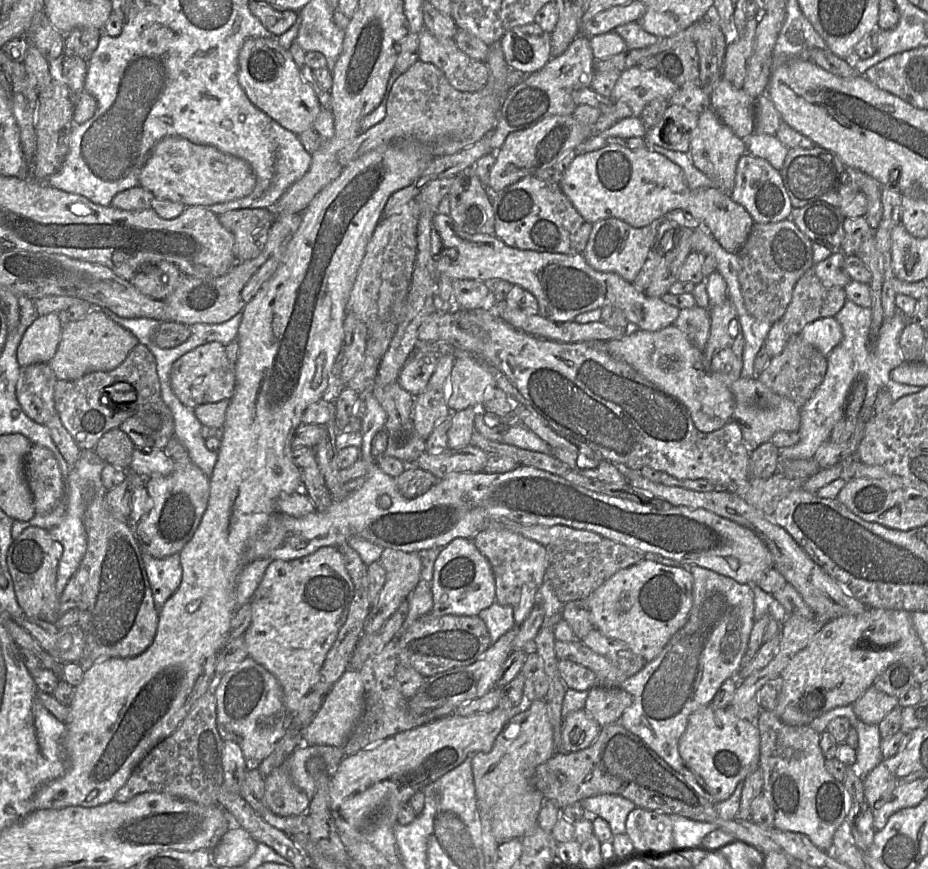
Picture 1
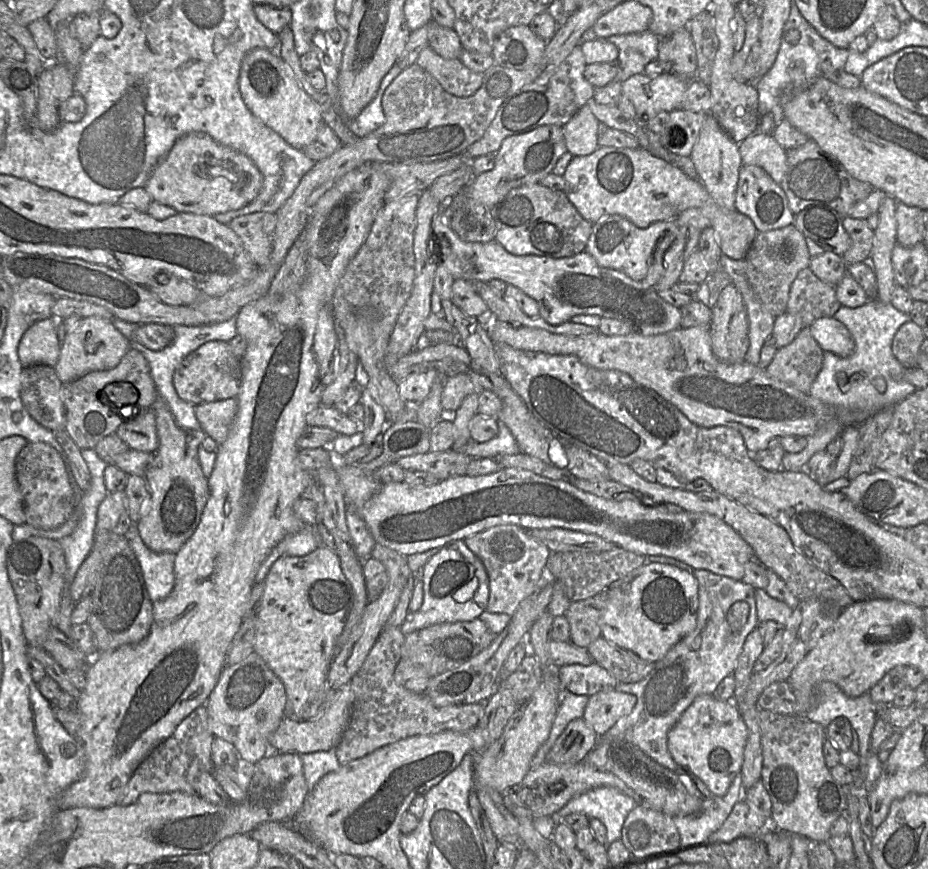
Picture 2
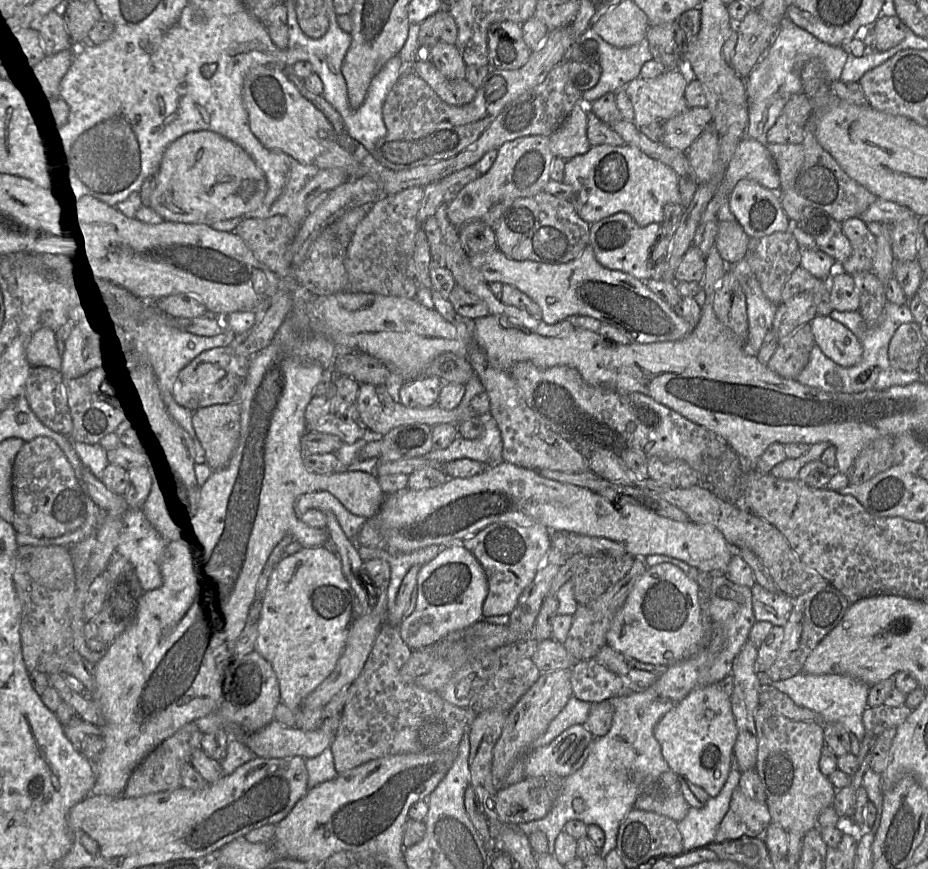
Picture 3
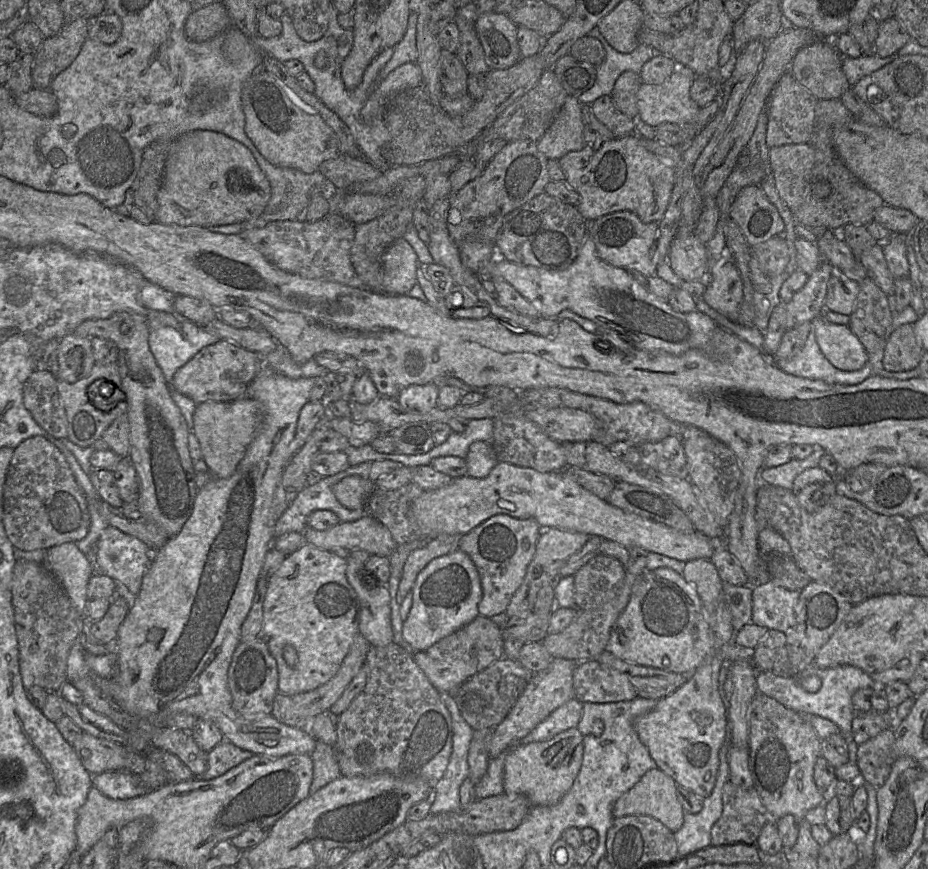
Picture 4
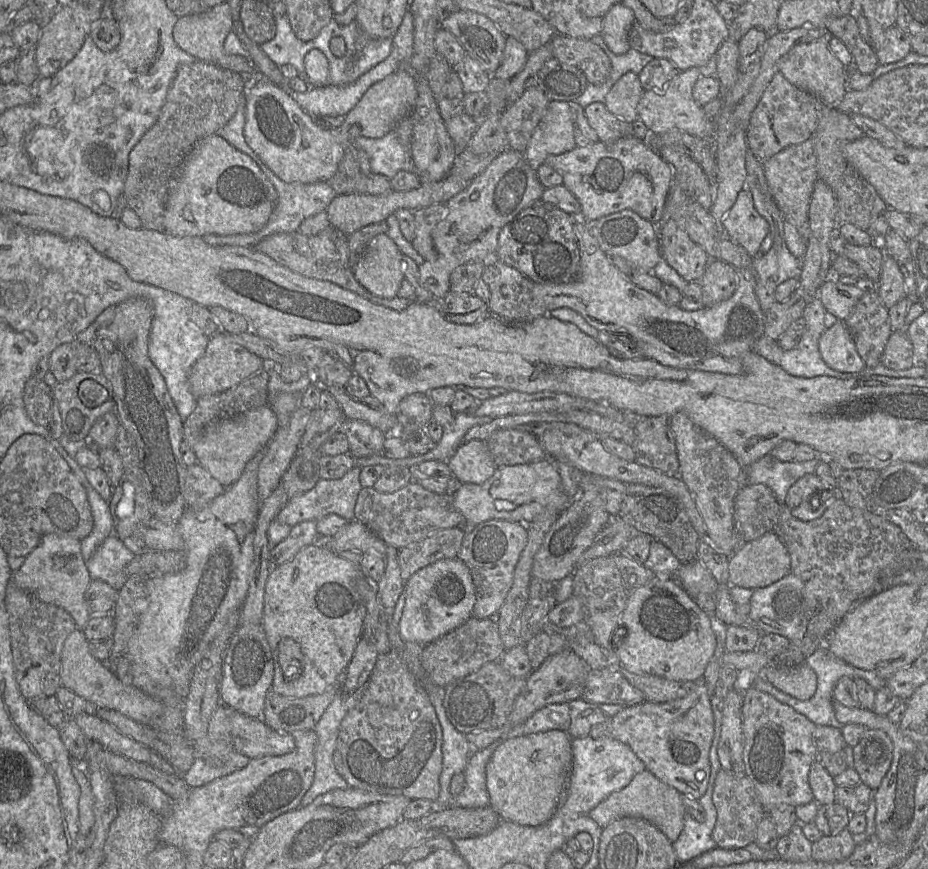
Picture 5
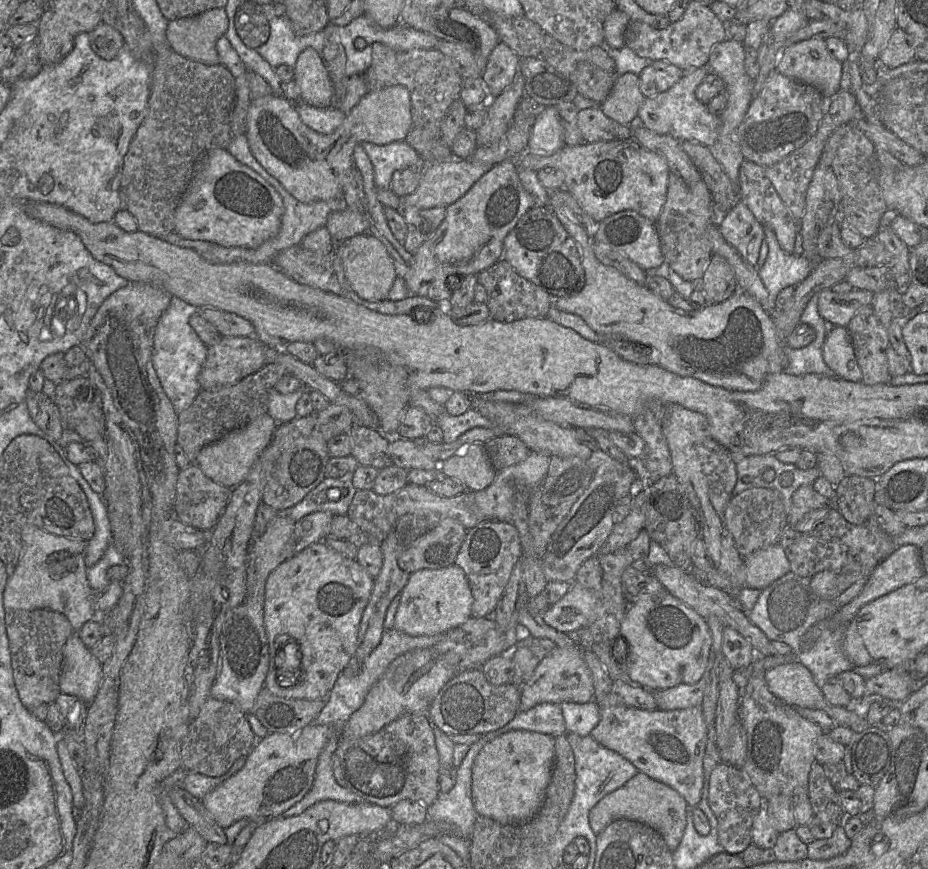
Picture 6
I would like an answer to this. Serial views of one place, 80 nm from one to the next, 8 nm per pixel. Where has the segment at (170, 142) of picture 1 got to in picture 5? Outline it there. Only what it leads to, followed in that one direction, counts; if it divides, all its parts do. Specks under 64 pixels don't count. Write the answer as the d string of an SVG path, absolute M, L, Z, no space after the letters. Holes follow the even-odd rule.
M213 134L192 149L171 181L164 228L178 237L254 233L266 225L276 203L276 190L255 161Z

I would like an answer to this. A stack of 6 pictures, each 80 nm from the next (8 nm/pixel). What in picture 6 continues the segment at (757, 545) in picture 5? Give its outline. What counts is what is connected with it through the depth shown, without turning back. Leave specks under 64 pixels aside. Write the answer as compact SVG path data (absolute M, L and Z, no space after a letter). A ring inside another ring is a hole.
M777 543L758 550L743 559L743 588L763 590L790 571L790 564L782 546Z

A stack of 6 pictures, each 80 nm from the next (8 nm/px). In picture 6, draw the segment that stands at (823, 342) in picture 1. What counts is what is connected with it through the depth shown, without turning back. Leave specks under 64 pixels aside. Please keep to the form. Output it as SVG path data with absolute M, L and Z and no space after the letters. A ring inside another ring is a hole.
M835 326L827 334L822 354L825 363L841 379L851 382L861 382L862 373L846 327Z

